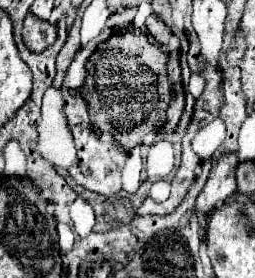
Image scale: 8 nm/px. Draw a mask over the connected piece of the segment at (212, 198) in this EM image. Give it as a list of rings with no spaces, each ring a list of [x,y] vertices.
[[[223,155],[211,169],[211,175],[195,201],[195,213],[209,217],[213,209],[227,203],[227,199],[235,193],[235,169],[239,161],[237,155]]]

